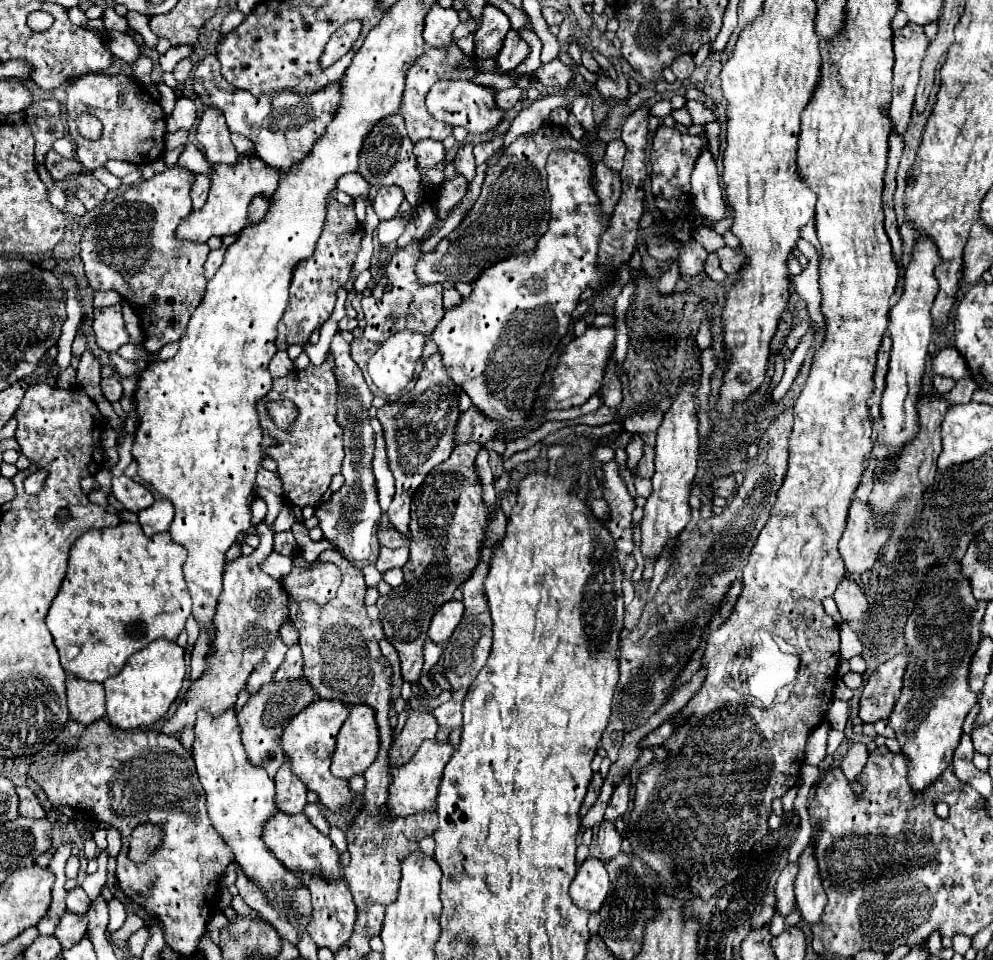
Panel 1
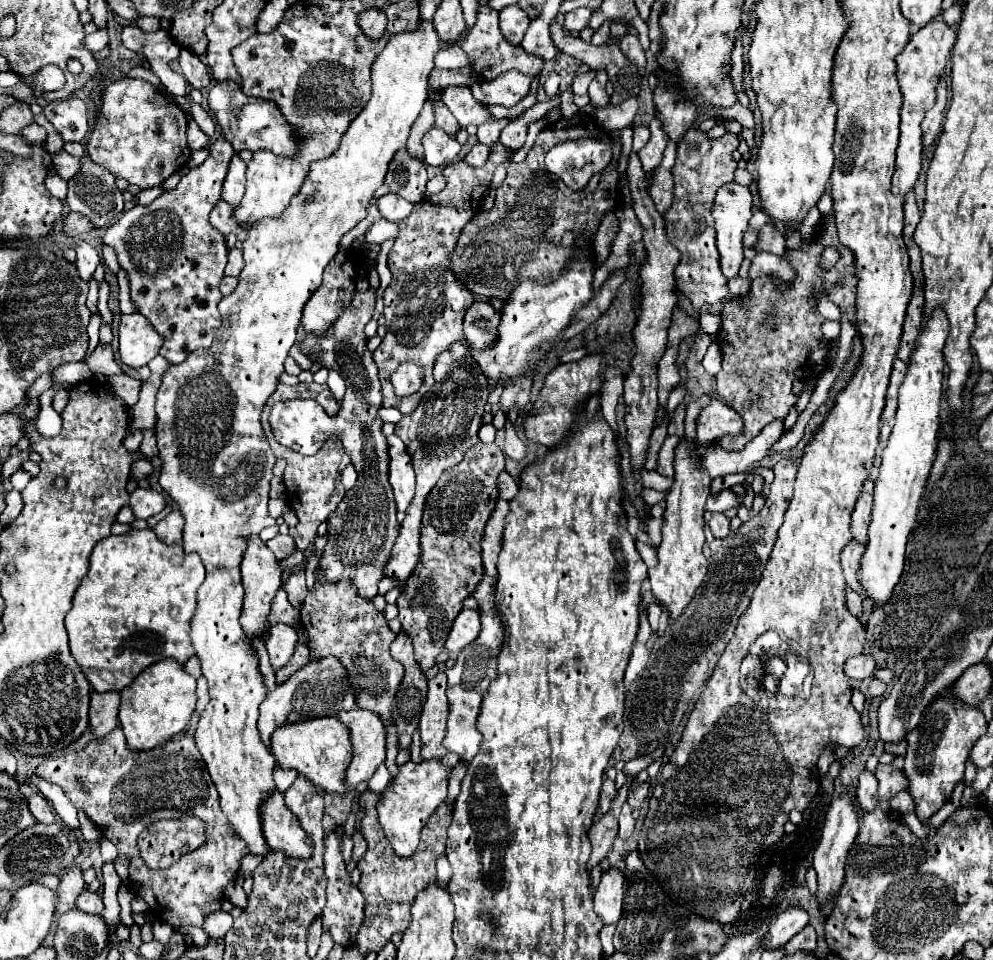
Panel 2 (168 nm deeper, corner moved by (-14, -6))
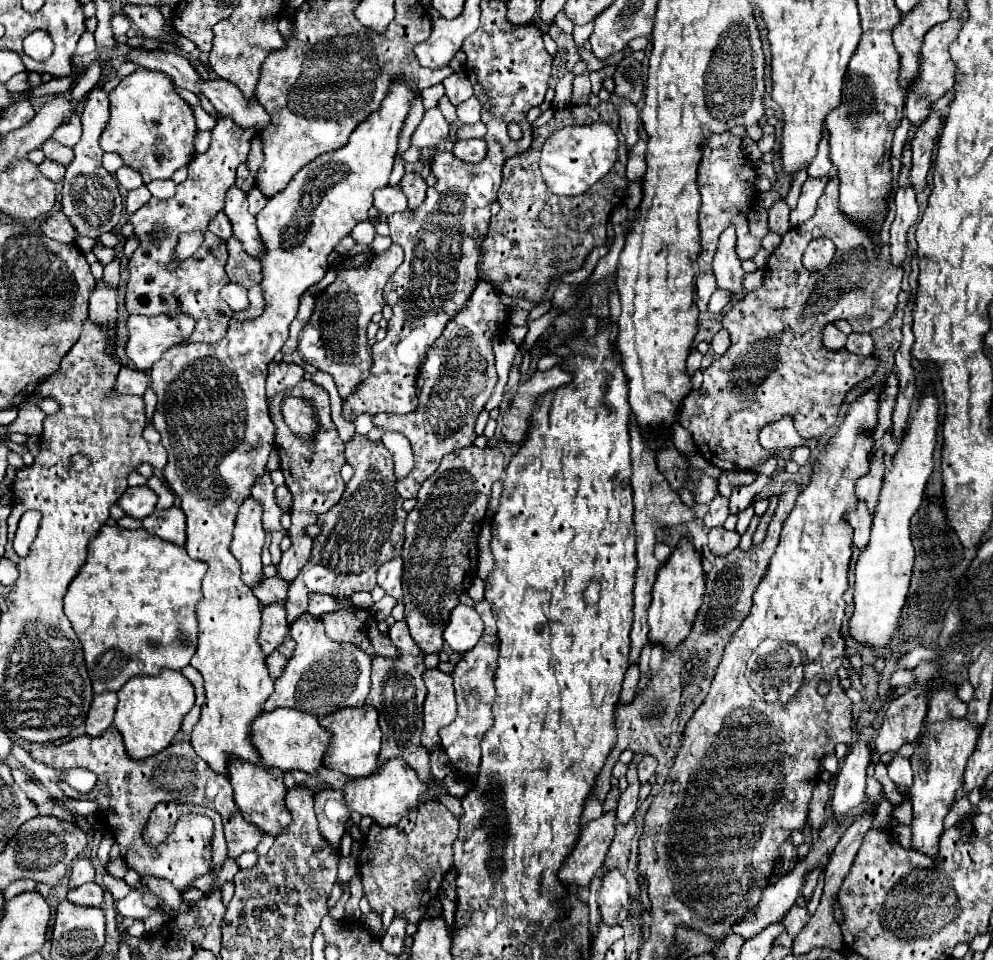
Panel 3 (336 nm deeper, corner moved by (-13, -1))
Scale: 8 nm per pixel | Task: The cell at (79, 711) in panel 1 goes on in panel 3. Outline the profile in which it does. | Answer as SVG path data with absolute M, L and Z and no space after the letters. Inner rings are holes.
M101 693L95 695L89 715L87 715L87 735L97 737L101 735L109 725L113 725L113 715L117 707L117 693Z

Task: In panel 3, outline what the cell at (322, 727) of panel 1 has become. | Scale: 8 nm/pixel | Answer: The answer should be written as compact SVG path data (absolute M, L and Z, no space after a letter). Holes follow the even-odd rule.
M277 709L271 713L263 713L261 717L255 719L251 741L261 753L261 763L265 767L275 767L281 771L299 769L317 775L319 769L323 767L325 751L329 751L331 737L333 735L329 735L329 731L325 731L325 727L319 725L317 717L295 709Z

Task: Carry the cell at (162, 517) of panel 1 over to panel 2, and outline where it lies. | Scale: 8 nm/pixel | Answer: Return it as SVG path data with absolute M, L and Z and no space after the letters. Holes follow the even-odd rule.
M172 510L164 520L160 520L152 530L164 544L182 544L184 520L178 510Z

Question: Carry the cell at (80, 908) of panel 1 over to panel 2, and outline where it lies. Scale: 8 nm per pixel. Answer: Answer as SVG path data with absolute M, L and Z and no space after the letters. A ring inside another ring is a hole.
M84 888L82 894L76 900L76 908L82 910L82 912L88 912L88 914L100 914L104 910L104 904L102 904L102 898L96 892Z

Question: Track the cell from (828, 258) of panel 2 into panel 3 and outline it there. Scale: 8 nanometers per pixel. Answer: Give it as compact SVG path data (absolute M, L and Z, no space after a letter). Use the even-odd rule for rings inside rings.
M815 239L813 243L809 243L809 247L803 253L803 265L811 271L821 271L825 269L831 259L835 255L835 247L833 241L829 239Z

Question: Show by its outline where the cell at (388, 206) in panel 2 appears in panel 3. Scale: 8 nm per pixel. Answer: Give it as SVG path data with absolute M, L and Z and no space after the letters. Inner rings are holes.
M395 185L395 187L383 187L375 191L375 207L379 209L379 213L383 215L393 215L399 211L407 211L407 197L403 195L403 191Z

